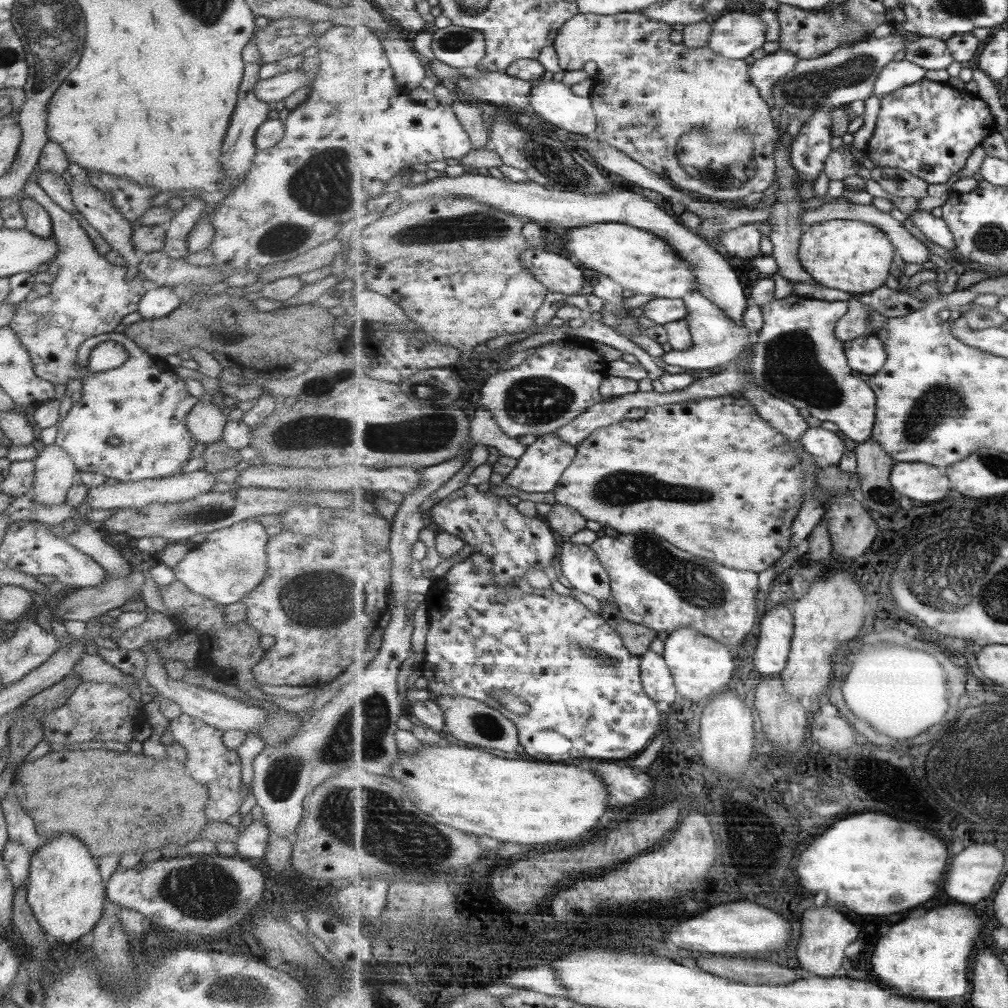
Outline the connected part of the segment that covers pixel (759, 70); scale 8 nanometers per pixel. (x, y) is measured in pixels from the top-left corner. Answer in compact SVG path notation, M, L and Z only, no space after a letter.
M781 49L780 52L768 54L762 59L756 60L753 65L753 79L761 88L762 96L769 102L773 102L776 85L785 76L797 70L801 58L792 51Z

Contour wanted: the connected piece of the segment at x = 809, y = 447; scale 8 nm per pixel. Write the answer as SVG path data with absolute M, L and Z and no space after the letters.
M821 426L810 427L802 437L802 442L805 449L825 465L840 465L840 460L846 454L844 438L840 438L836 431Z

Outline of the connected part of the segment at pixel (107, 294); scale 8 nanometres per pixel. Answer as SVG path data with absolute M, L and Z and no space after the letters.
M30 177L25 184L23 196L38 202L52 219L54 237L58 244L58 255L55 263L60 266L57 278L51 285L52 290L48 295L38 297L34 301L19 300L16 304L15 315L9 322L10 329L18 336L21 344L29 352L34 372L44 380L55 384L65 384L74 378L84 378L84 370L77 365L78 347L87 339L100 334L113 332L121 324L122 318L136 312L142 295L147 291L143 280L136 278L132 271L125 266L112 264L105 257L98 254L95 245L90 240L86 230L64 208L60 208L35 181Z

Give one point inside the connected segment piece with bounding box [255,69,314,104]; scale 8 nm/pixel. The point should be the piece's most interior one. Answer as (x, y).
(271, 90)

